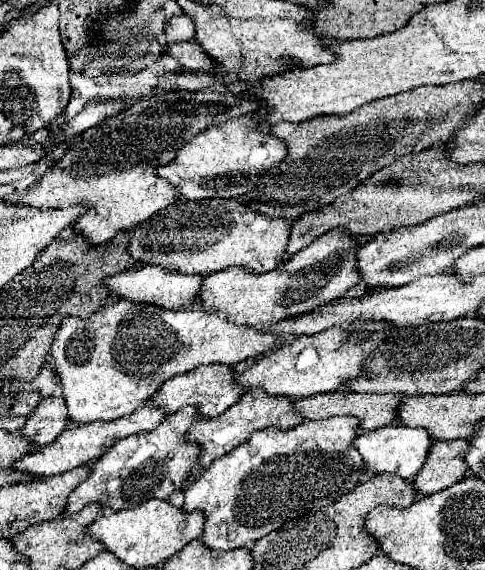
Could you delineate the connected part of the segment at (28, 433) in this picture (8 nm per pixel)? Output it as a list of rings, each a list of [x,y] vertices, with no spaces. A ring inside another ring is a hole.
[[[48,397],[48,399],[42,399],[36,405],[36,409],[28,415],[24,427],[20,429],[20,437],[30,441],[32,449],[38,449],[52,443],[68,425],[70,423],[66,417],[64,399]]]

